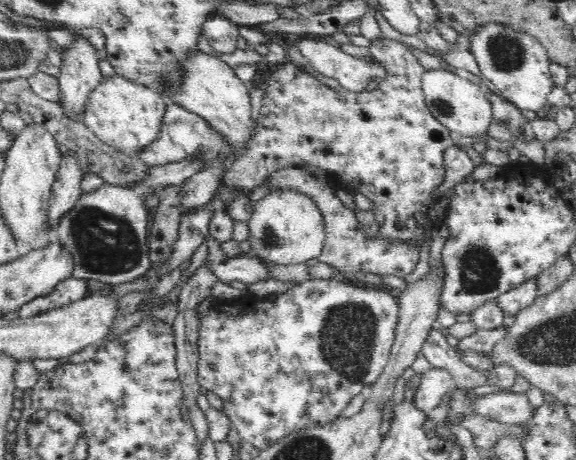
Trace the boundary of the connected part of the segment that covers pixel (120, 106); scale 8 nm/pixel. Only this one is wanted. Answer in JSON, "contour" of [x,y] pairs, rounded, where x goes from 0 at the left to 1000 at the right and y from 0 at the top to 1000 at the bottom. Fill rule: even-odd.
{"contour":[[[194,165],[175,176],[175,183],[158,198],[155,207],[155,230],[148,239],[144,265],[179,307],[212,333],[224,339],[243,337],[260,313],[276,300],[278,283],[288,248],[288,228],[273,198],[238,185],[214,172],[208,165]]]}

